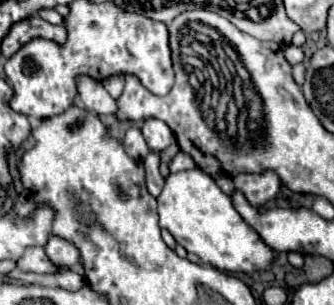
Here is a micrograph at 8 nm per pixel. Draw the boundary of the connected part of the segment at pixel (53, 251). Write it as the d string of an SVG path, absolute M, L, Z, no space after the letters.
M51 235L47 247L45 247L49 259L61 267L73 267L77 261L79 261L79 249L67 241L67 239L61 239L57 235Z

